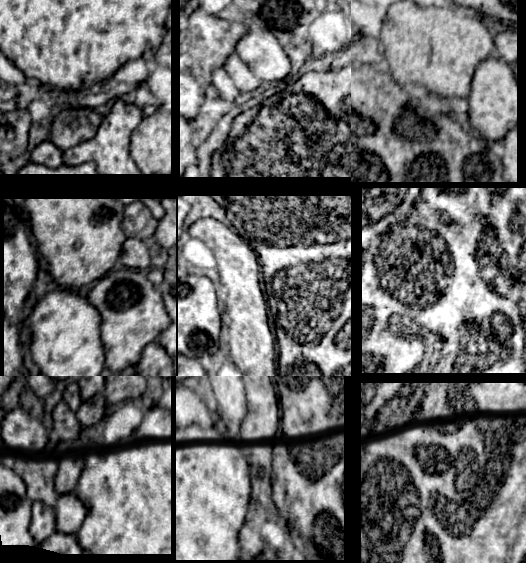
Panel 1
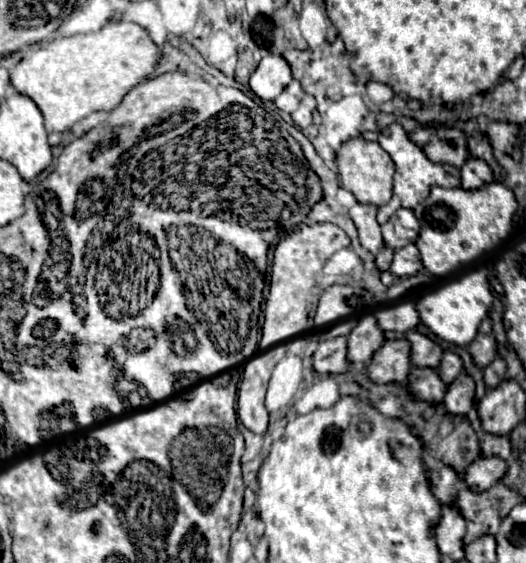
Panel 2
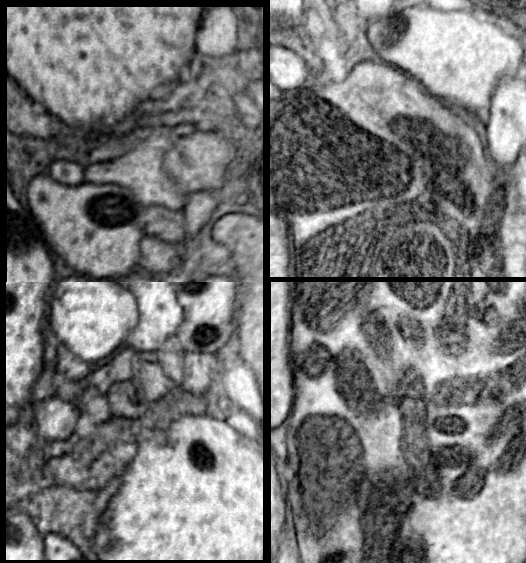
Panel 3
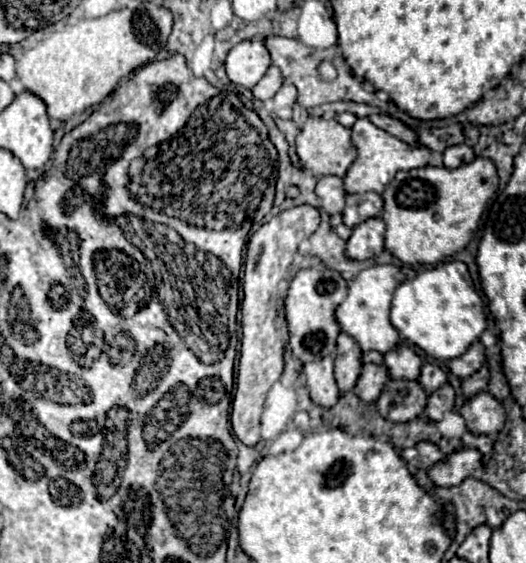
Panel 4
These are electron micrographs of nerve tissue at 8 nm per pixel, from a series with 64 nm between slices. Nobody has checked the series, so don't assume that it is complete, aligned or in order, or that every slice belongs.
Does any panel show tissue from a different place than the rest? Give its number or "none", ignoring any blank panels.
none

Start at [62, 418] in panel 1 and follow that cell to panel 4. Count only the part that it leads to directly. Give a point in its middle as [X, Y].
[442, 401]

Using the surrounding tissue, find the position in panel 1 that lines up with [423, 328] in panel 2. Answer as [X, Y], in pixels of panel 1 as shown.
[107, 371]

